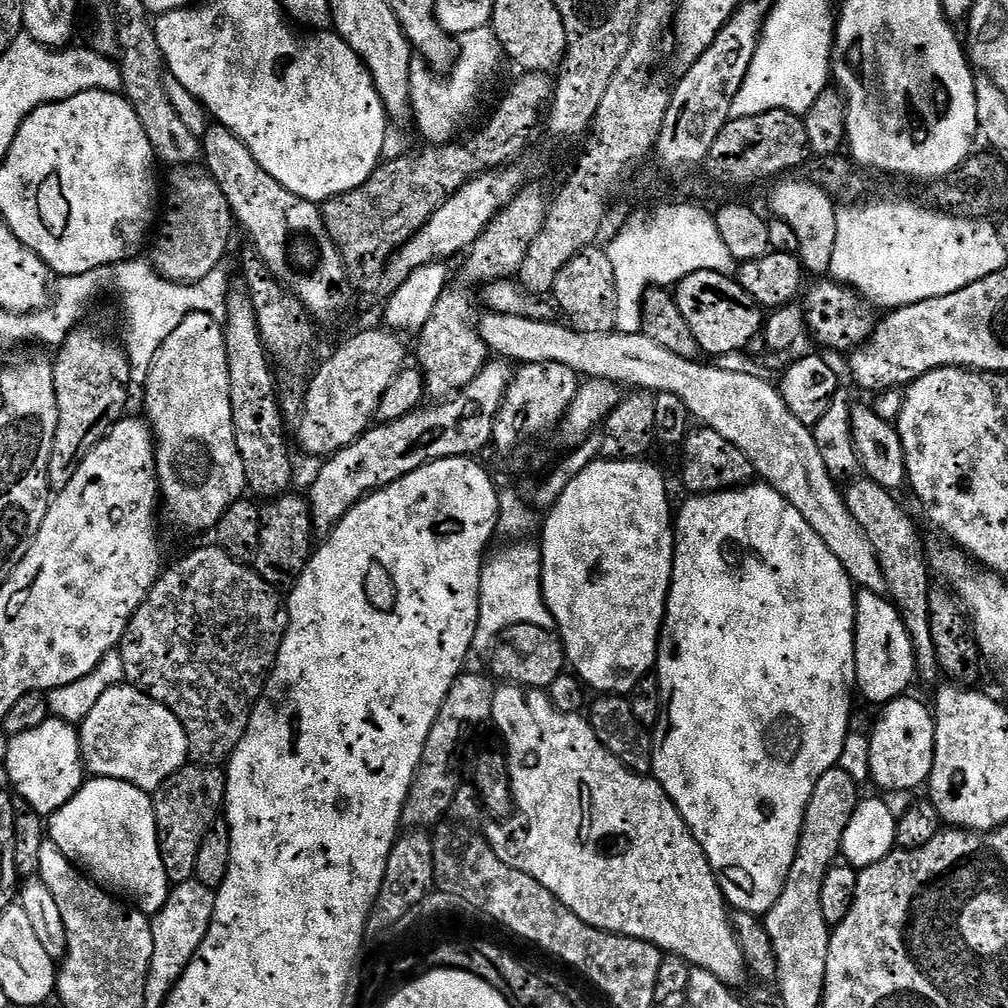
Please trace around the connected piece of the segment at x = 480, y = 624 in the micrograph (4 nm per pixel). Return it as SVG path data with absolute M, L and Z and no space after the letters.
M502 546L481 561L479 610L473 647L487 651L496 635L510 625L528 624L553 629L555 624L541 594L541 554L535 547Z

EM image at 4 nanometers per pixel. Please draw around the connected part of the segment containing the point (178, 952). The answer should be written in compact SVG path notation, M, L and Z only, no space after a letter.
M184 878L180 885L173 887L169 891L160 911L155 913L154 919L151 921L152 926L152 955L150 957L151 967L154 969L154 975L151 977L150 984L156 988L167 989L169 985L173 983L174 976L171 976L168 971L177 964L177 966L183 965L185 962L192 959L193 953L196 952L196 948L204 941L204 930L208 926L210 919L210 892L207 892L202 885L196 880L186 880L190 878Z

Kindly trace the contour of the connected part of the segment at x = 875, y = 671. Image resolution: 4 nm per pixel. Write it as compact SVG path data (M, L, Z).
M856 592L856 629L852 633L854 684L875 706L883 706L889 700L896 699L907 689L904 687L914 680L908 673L908 656L913 652L912 640L895 604L881 596L876 592Z

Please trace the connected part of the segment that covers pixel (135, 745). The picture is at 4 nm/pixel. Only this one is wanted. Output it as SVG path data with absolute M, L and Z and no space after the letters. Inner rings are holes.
M105 687L100 695L92 700L89 712L78 724L82 764L93 777L105 776L130 782L145 790L156 790L167 776L189 763L188 735L176 715L166 706L162 706L162 702L150 698L138 688L123 687Z

